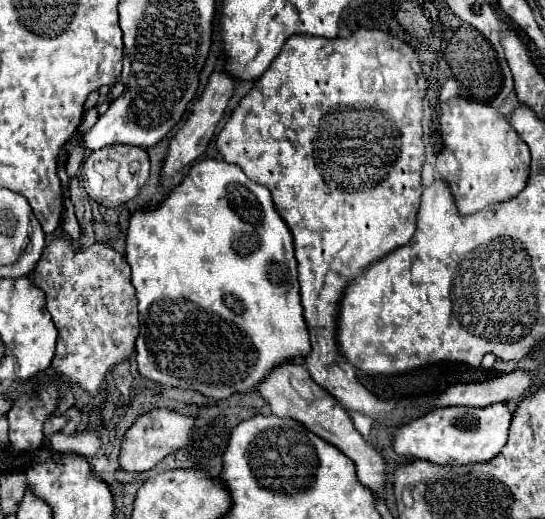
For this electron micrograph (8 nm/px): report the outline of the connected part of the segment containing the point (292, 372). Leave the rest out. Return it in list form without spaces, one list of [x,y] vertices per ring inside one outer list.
[[[285,363],[277,369],[273,369],[269,373],[269,377],[265,379],[265,383],[261,383],[259,393],[263,395],[263,399],[271,405],[271,411],[277,417],[291,417],[299,423],[303,423],[307,429],[311,429],[313,433],[317,433],[321,439],[329,441],[331,445],[335,445],[337,449],[341,449],[357,467],[357,479],[371,489],[377,497],[387,497],[385,493],[385,461],[383,457],[359,435],[359,431],[353,427],[351,417],[347,415],[347,411],[337,403],[337,399],[333,399],[323,387],[319,387],[311,375],[307,373],[307,369],[301,363]]]

